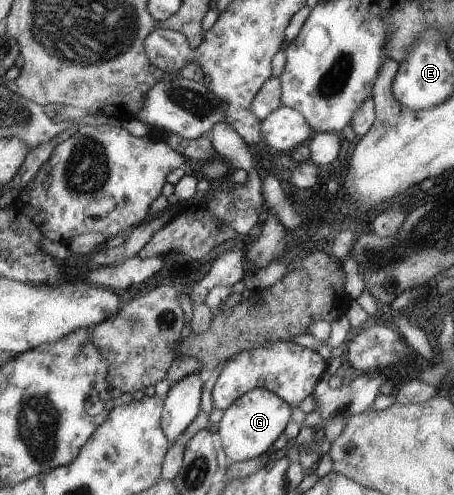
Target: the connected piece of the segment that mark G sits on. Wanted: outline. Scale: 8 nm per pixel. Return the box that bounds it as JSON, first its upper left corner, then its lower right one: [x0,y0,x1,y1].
[214,388,291,464]

